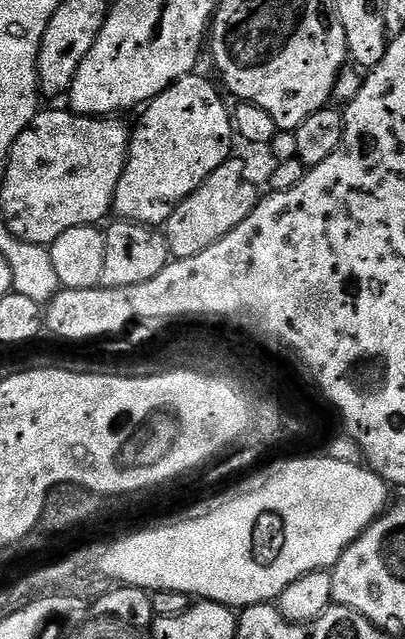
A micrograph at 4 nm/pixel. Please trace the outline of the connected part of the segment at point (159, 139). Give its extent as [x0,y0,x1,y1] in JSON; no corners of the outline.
[113,74,236,227]

